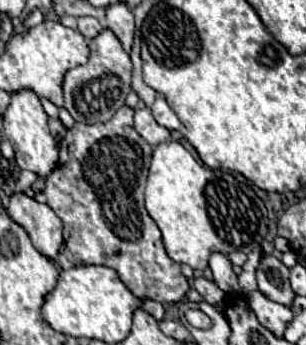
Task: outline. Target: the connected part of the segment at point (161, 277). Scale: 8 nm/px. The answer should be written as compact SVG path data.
M123 106L121 110L117 110L113 118L105 124L105 132L103 132L103 124L87 126L77 122L73 126L73 134L71 134L71 128L67 130L59 148L61 148L61 158L57 162L57 168L49 174L45 190L35 194L35 198L39 202L49 204L65 224L63 226L65 242L59 250L57 266L61 266L63 270L73 266L83 266L83 264L109 266L119 274L121 282L139 300L151 298L161 304L173 304L183 300L189 290L189 284L185 276L181 274L181 264L173 262L167 256L161 242L161 232L145 208L143 190L145 190L145 180L147 180L153 148L133 130L133 108Z

